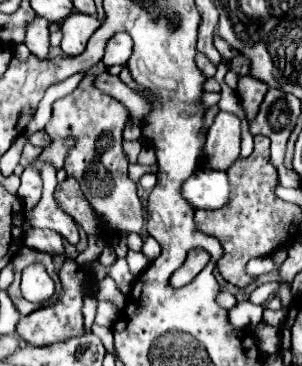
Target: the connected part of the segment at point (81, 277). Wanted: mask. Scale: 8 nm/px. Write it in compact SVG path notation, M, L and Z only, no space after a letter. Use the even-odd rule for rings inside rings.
M66 260L66 264L60 268L60 280L62 280L60 300L54 306L46 306L28 316L22 316L18 322L20 338L24 338L24 342L28 342L32 346L48 346L48 344L62 342L62 340L84 334L86 330L82 326L82 302L84 302L84 294L86 294L86 290L84 290L86 278L88 278L88 274L82 270L82 266L78 266L72 260Z

